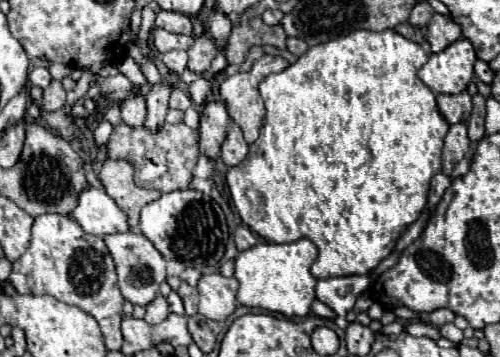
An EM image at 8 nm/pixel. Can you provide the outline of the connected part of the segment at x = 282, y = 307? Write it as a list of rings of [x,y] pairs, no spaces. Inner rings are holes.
[[[295,240],[289,244],[259,242],[253,248],[243,250],[235,260],[235,278],[239,280],[237,302],[249,308],[263,308],[285,316],[309,316],[309,306],[315,300],[317,278],[309,272],[317,258],[317,246],[307,240]]]

